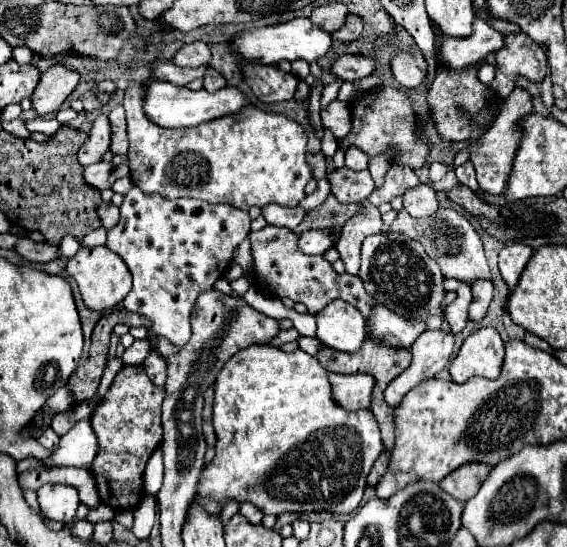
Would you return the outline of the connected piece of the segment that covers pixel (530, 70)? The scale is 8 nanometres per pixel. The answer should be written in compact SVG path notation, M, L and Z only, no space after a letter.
M523 31L509 33L505 37L503 49L495 53L497 59L497 75L491 83L491 89L506 99L515 89L515 77L523 75L529 81L541 83L547 75L547 57L543 47L535 45L531 37L527 37Z

